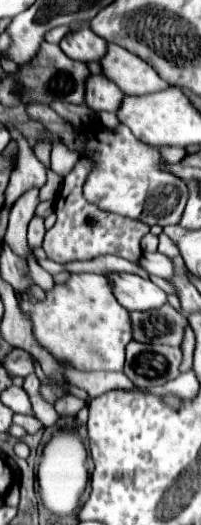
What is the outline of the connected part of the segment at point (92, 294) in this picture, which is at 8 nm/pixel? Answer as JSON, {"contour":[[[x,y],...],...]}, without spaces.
{"contour":[[[74,273],[64,285],[54,285],[46,291],[44,299],[20,299],[22,313],[32,323],[36,343],[54,355],[60,369],[46,375],[50,383],[40,385],[40,395],[46,403],[54,405],[60,397],[68,395],[68,381],[64,369],[76,371],[124,371],[126,345],[132,341],[130,313],[122,309],[114,297],[112,281],[106,275]]]}

